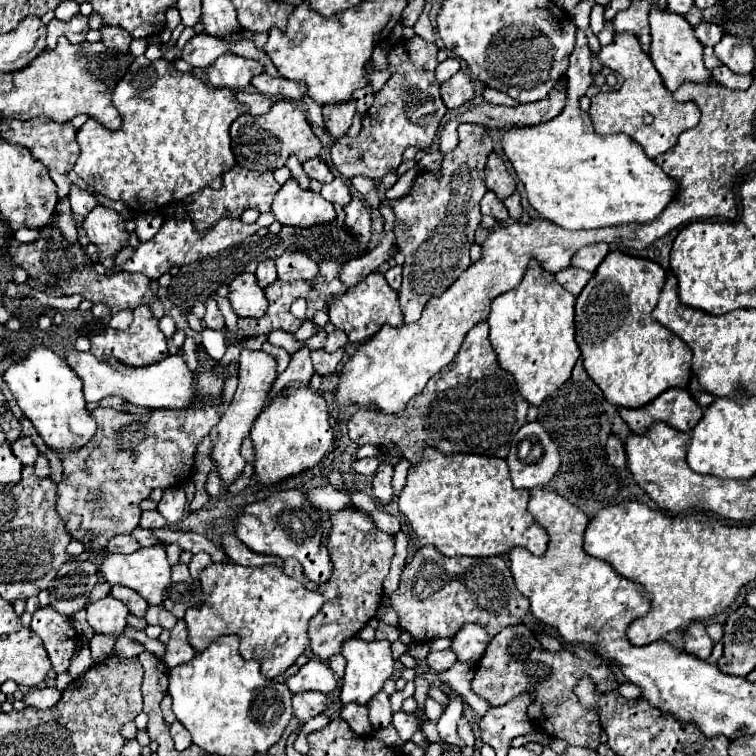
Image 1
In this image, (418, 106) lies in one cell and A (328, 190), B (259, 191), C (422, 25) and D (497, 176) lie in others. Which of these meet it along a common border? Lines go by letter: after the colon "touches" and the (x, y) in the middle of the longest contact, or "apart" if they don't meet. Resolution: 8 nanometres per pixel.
A: touches (343, 178)
B: apart
C: touches (423, 39)
D: apart

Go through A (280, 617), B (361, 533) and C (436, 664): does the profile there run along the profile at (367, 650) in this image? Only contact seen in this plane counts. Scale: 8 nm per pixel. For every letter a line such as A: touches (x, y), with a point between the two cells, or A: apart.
A: apart
B: touches (346, 641)
C: apart

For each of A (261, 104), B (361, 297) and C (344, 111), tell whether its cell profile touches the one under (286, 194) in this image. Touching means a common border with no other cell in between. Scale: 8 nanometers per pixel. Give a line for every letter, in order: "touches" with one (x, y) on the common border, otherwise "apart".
A: apart
B: apart
C: apart

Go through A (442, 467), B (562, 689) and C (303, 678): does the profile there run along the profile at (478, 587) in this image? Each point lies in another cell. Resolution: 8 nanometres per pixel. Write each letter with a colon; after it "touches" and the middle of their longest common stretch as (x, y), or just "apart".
A: touches (457, 555)
B: touches (506, 627)
C: apart

